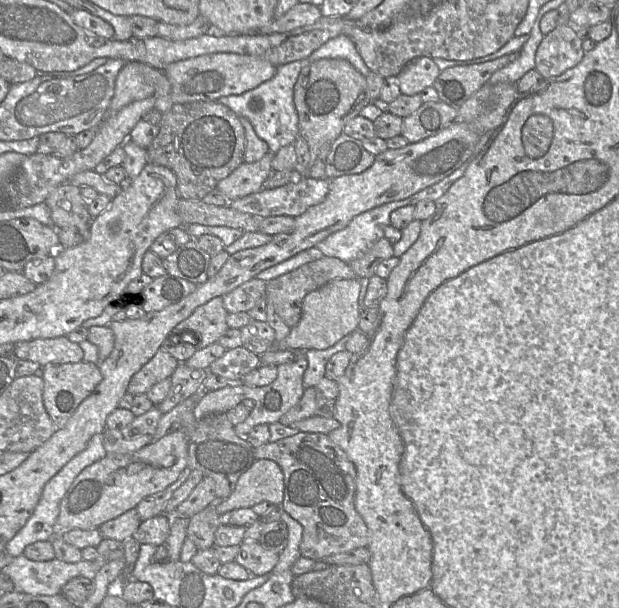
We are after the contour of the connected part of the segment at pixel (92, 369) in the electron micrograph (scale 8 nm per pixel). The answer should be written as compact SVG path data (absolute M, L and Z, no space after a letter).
M77 362L65 364L47 364L42 369L44 381L43 403L57 429L63 428L81 402L87 398L102 380L98 364Z

